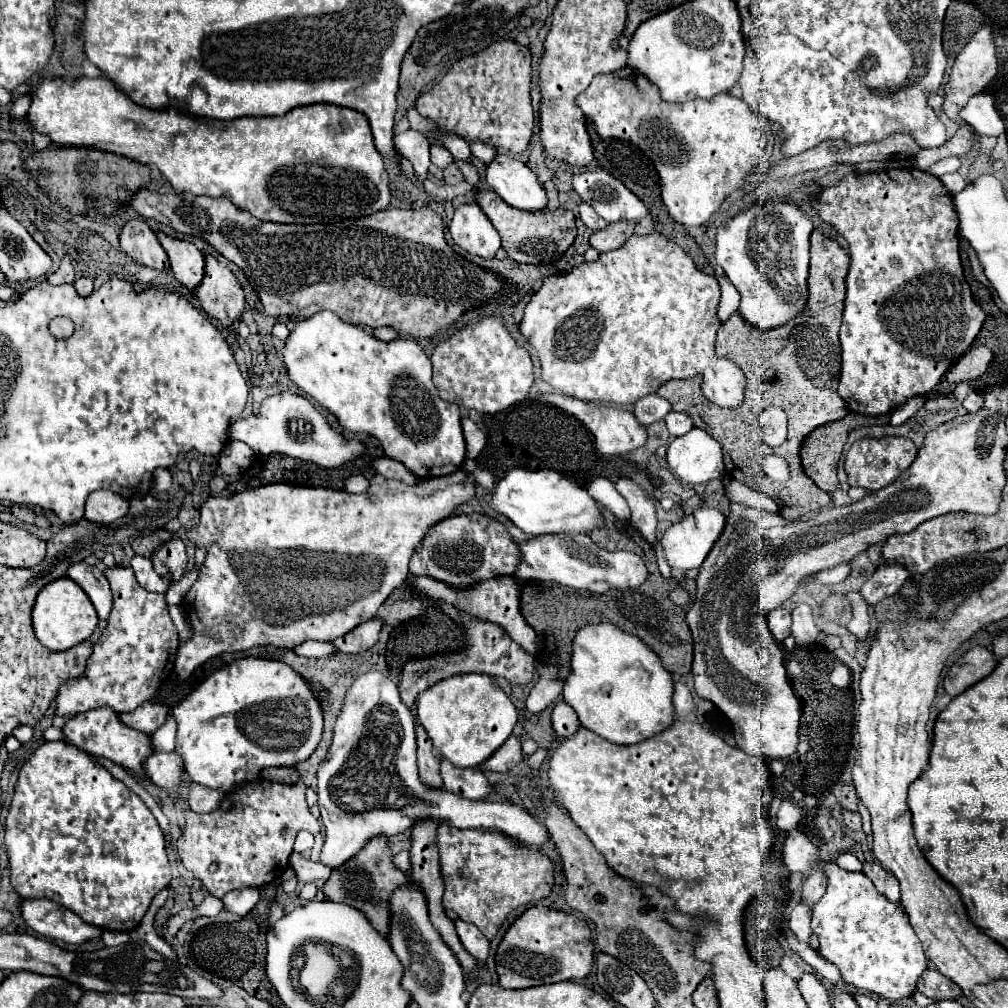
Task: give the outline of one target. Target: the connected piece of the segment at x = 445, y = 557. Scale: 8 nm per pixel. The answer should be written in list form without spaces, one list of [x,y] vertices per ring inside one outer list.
[[[481,513],[453,515],[437,523],[425,541],[415,549],[409,569],[415,577],[431,577],[455,589],[469,589],[481,581],[495,577],[513,577],[521,561],[517,541],[507,533],[505,525]]]

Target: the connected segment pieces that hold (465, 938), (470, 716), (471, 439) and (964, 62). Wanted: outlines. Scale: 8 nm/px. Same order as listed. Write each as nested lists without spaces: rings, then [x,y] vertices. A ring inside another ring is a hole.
[[[455,919],[455,929],[457,929],[457,935],[459,935],[463,947],[475,959],[485,961],[487,955],[489,955],[489,939],[483,937],[483,933],[475,925],[471,925],[467,921],[461,921],[461,919]]]
[[[481,673],[453,675],[429,687],[417,699],[417,717],[433,747],[457,767],[477,767],[489,759],[511,735],[517,711],[493,677]]]
[[[465,417],[461,423],[463,423],[465,441],[467,441],[467,459],[475,459],[483,451],[485,443],[487,443],[485,435],[483,435],[483,431],[471,419]]]
[[[989,27],[979,29],[973,39],[963,47],[963,51],[957,55],[955,65],[951,69],[949,81],[945,85],[945,95],[943,95],[943,111],[949,119],[953,119],[959,125],[965,125],[965,121],[961,119],[961,109],[965,107],[965,103],[969,101],[969,97],[973,97],[975,93],[981,93],[989,81],[997,75],[997,49],[995,49],[995,41],[993,41],[993,33]]]

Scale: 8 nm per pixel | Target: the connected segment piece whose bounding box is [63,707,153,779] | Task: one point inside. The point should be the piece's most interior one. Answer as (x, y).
(99, 732)

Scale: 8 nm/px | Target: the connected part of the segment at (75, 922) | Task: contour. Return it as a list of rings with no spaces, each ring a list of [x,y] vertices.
[[[23,899],[21,917],[35,933],[73,945],[97,939],[101,935],[99,927],[87,925],[69,909],[63,913],[63,907],[47,899]]]

